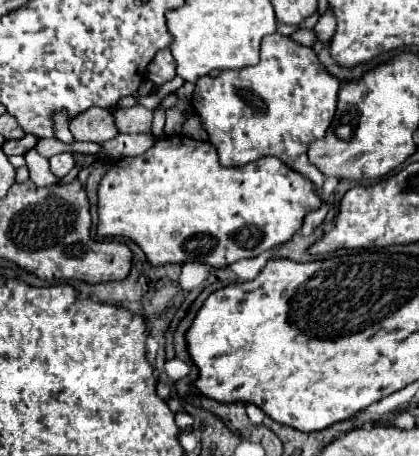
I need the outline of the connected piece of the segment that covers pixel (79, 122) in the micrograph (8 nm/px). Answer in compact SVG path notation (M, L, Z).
M90 108L72 120L72 134L76 140L106 142L118 136L118 128L114 126L110 110Z

